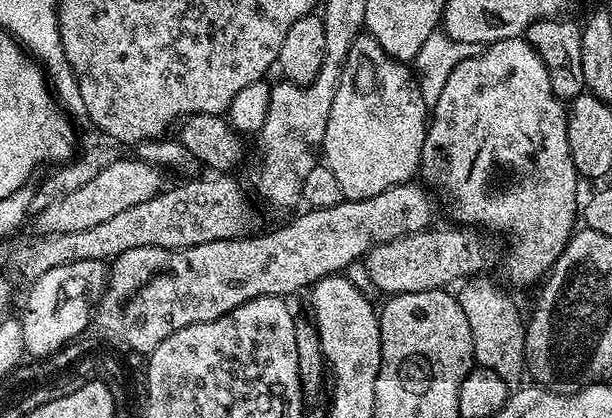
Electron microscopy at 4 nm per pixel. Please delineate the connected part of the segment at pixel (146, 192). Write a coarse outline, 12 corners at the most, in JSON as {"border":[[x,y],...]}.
{"border":[[131,155],[34,218],[40,234],[86,231],[163,192]]}

